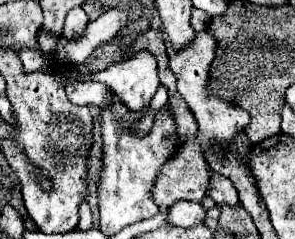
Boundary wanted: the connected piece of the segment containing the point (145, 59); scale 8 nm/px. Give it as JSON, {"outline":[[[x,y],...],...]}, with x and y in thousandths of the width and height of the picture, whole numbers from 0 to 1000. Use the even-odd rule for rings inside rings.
{"outline":[[[461,213],[441,247],[407,255],[407,264],[386,264],[386,272],[373,272],[366,289],[332,297],[332,305],[319,305],[319,314],[258,314],[258,297],[217,297],[207,318],[217,356],[241,339],[339,339],[339,347],[366,356],[366,364],[414,414],[414,431],[420,431],[434,456],[447,456],[447,464],[488,456],[488,448],[508,431],[508,414],[522,406],[522,389],[529,389],[529,372],[536,372],[536,356],[542,356],[536,297],[529,297],[529,238],[508,230],[508,222],[495,222],[495,213]]]}

